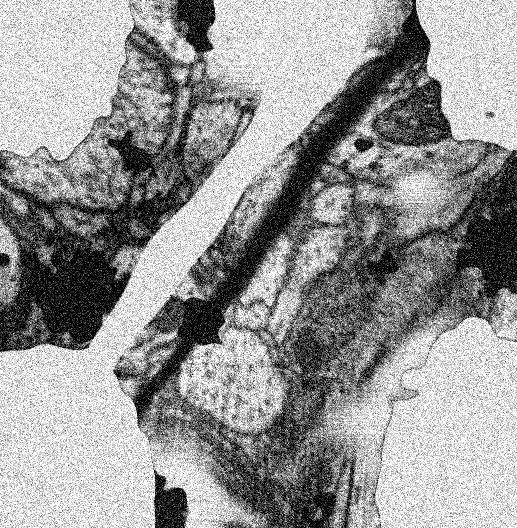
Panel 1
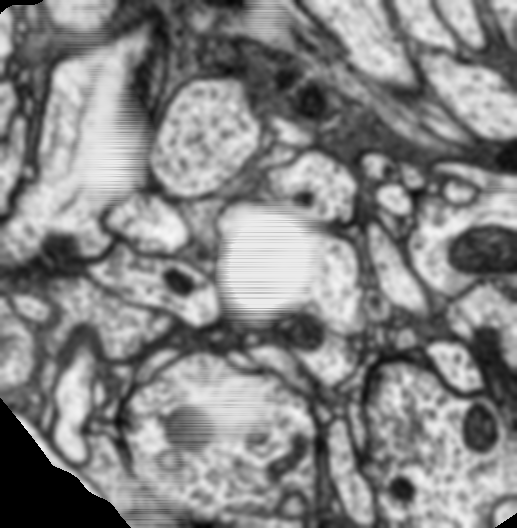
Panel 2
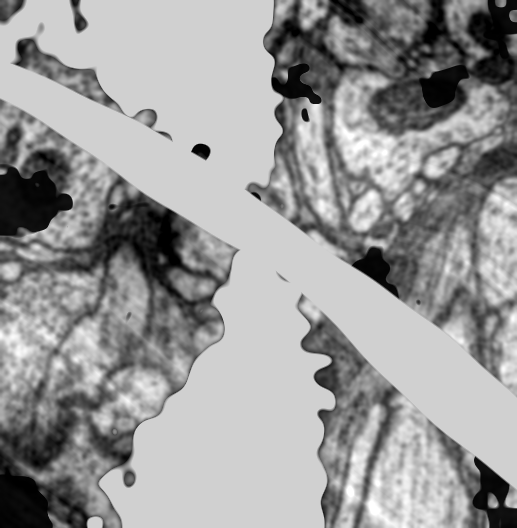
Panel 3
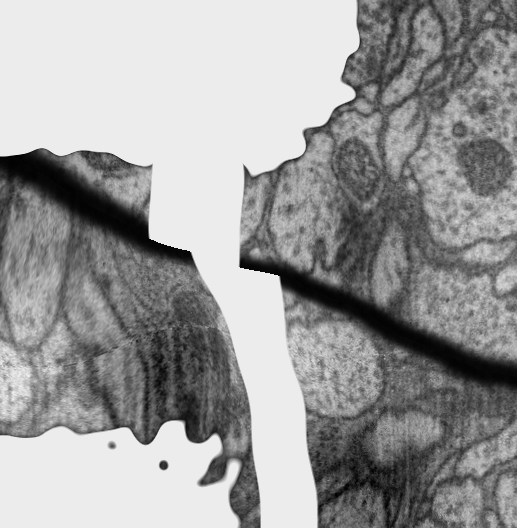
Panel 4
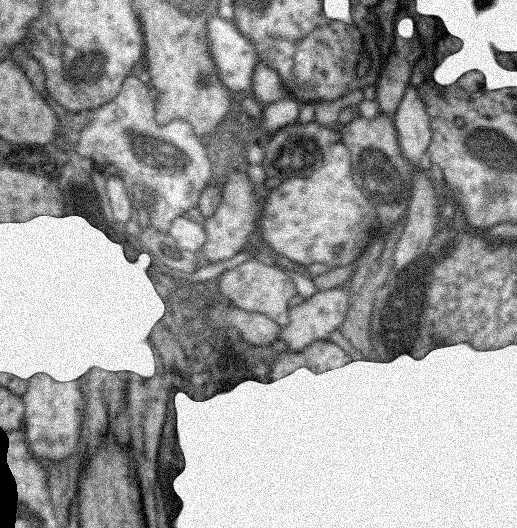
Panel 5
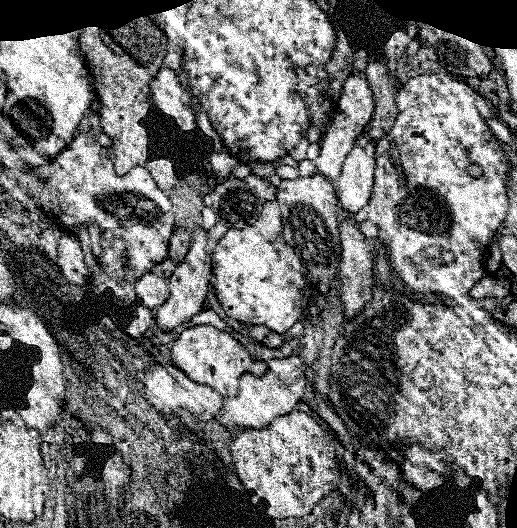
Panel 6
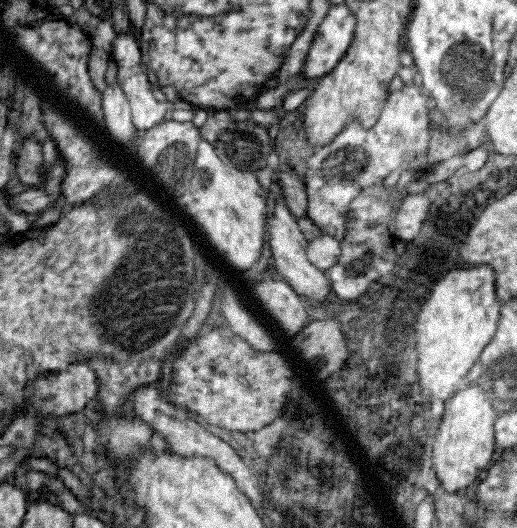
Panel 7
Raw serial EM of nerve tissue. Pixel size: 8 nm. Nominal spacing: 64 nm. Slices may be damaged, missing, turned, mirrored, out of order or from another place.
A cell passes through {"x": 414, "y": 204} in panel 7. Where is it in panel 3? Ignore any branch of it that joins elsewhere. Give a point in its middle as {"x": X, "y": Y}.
{"x": 439, "y": 163}

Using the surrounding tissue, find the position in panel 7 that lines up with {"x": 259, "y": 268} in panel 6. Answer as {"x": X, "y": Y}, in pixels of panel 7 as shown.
{"x": 221, "y": 207}

